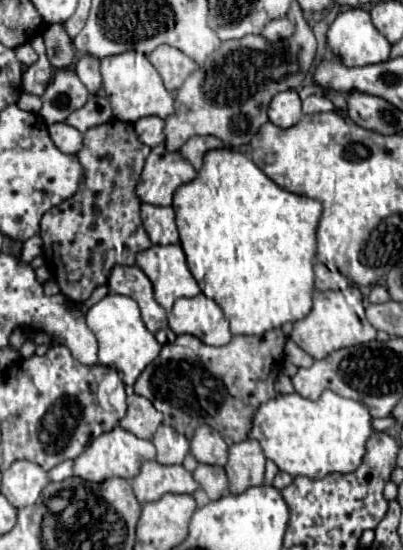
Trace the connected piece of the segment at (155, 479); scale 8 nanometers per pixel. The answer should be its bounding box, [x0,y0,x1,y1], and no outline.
[127,448,199,504]

